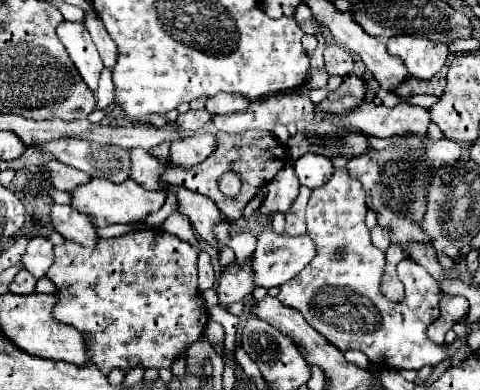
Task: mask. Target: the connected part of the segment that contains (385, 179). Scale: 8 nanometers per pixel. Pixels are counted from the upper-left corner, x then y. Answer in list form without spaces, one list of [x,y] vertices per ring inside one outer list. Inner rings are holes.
[[[406,133],[400,137],[398,145],[390,145],[386,149],[368,149],[366,153],[354,157],[348,161],[348,171],[354,179],[358,179],[366,191],[366,205],[376,211],[378,215],[378,225],[384,229],[392,231],[392,245],[398,245],[404,253],[408,253],[408,247],[412,243],[424,243],[428,247],[432,247],[430,237],[422,231],[420,221],[426,213],[426,205],[428,205],[428,197],[426,197],[426,167],[428,165],[452,165],[458,163],[462,153],[462,147],[456,141],[450,139],[440,139],[440,141],[432,141],[426,135],[412,135]],[[436,149],[442,149],[442,161],[434,159],[436,157]]]

